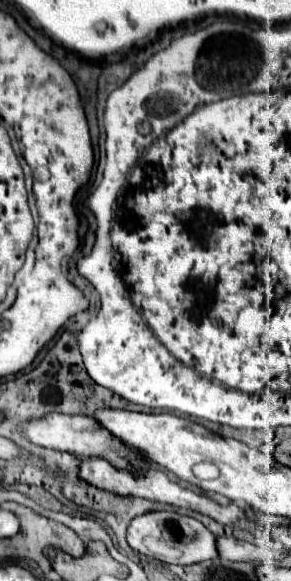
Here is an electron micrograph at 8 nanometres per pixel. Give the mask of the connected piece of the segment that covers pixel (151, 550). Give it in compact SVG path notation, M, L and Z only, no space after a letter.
M153 511L135 517L127 529L127 541L135 551L151 555L163 563L193 565L209 559L219 559L219 547L215 535L197 519L171 511Z

